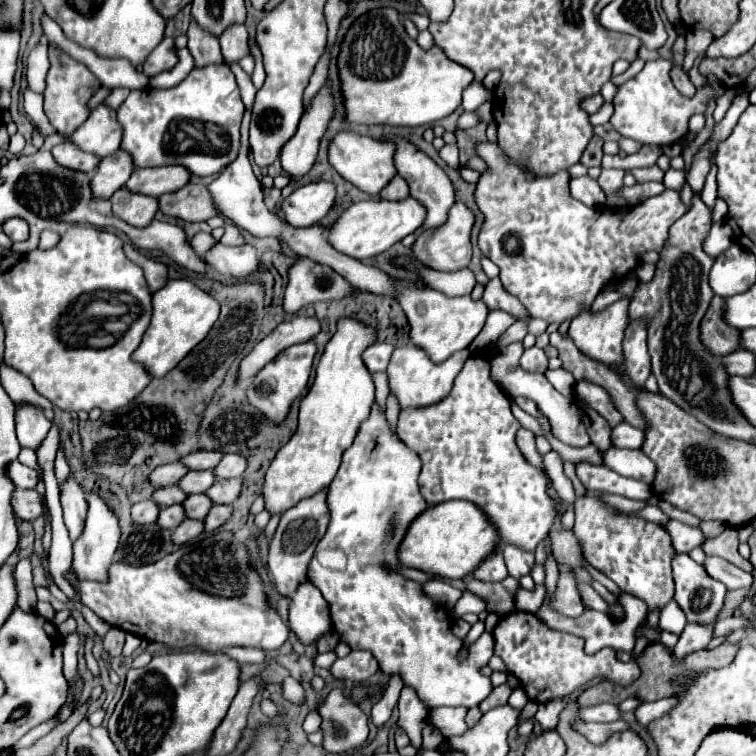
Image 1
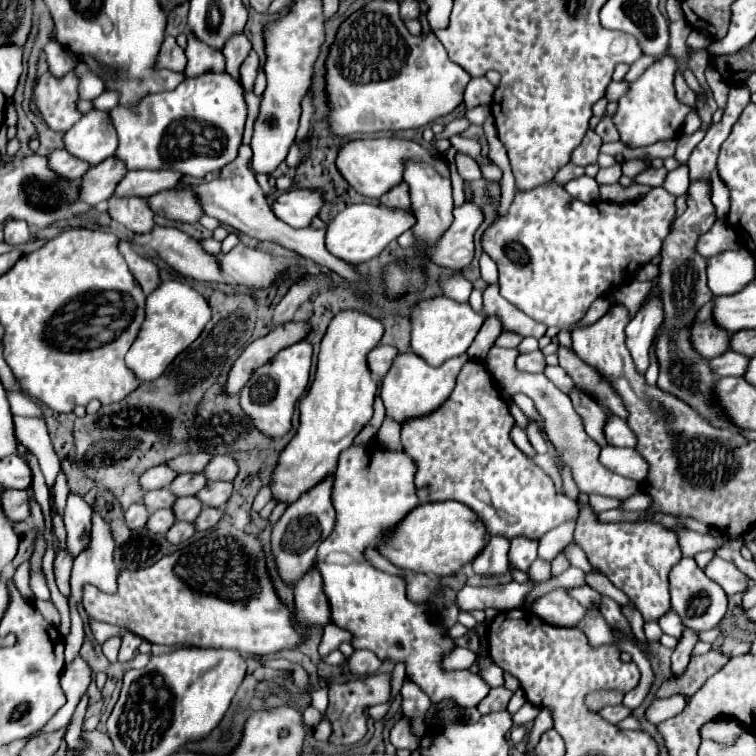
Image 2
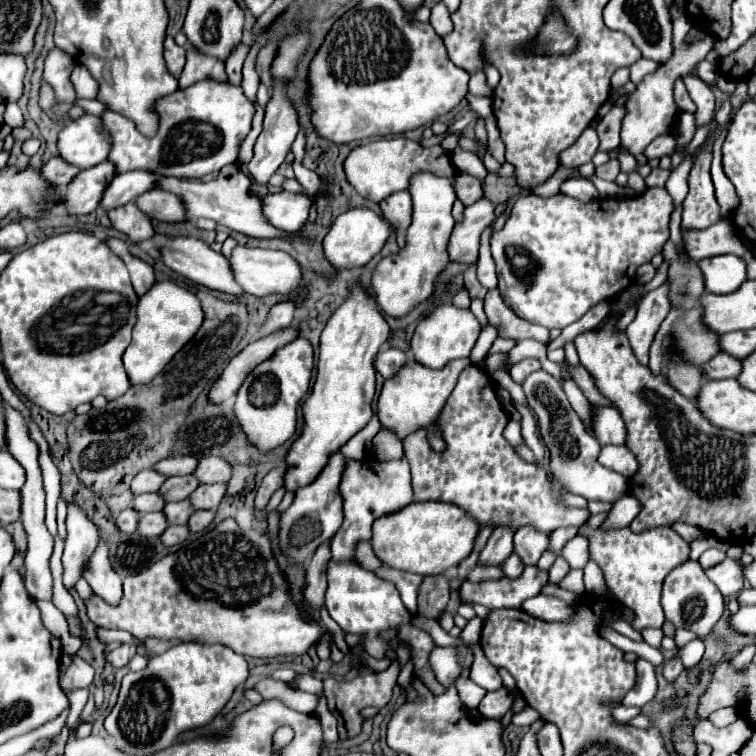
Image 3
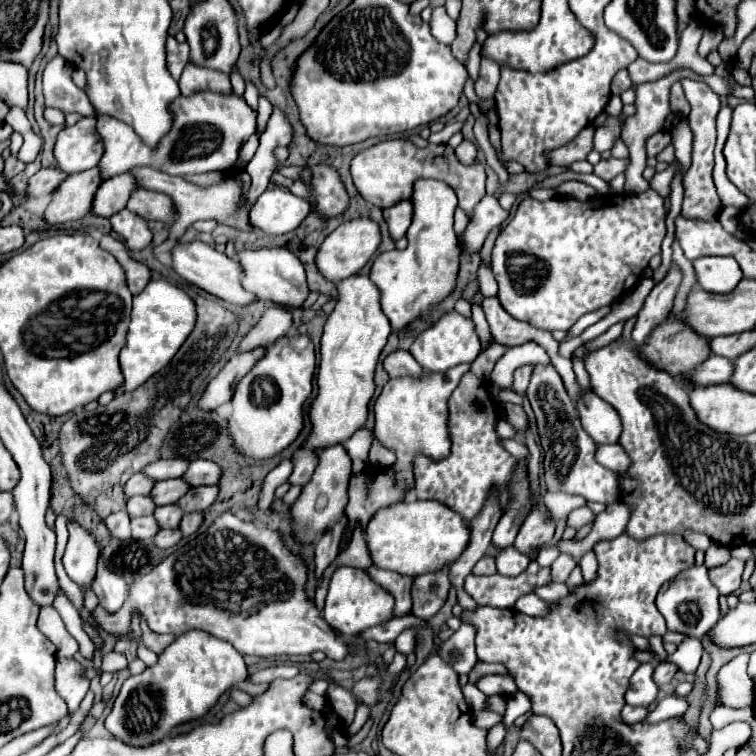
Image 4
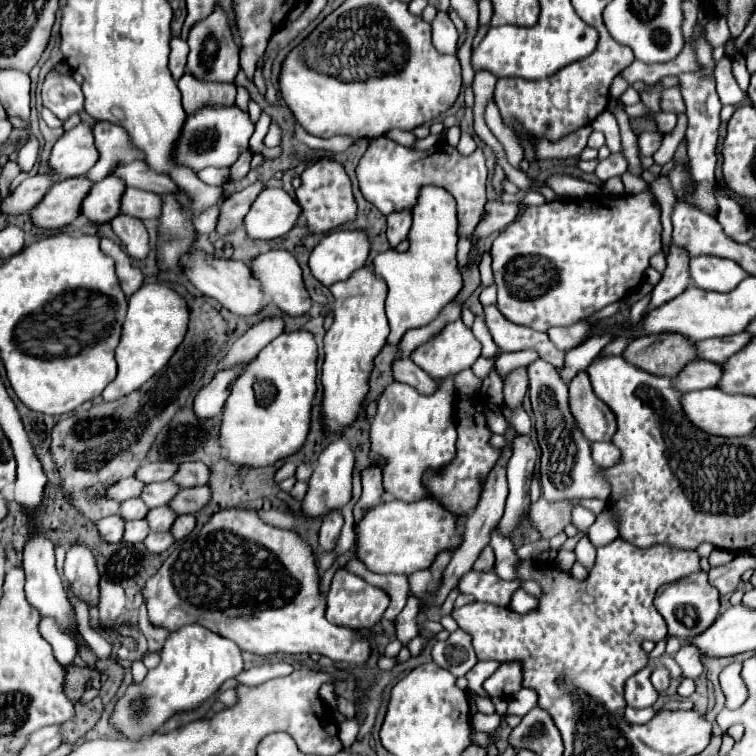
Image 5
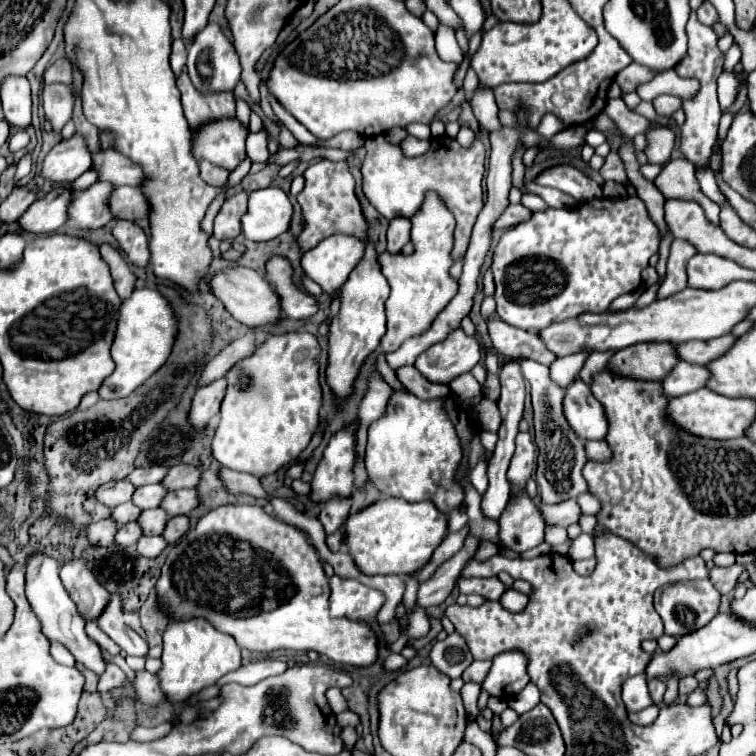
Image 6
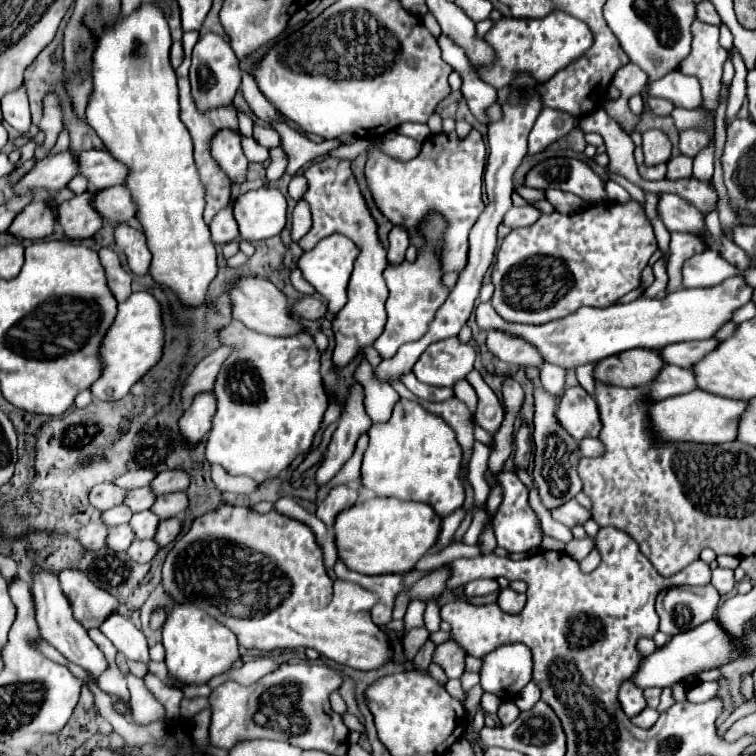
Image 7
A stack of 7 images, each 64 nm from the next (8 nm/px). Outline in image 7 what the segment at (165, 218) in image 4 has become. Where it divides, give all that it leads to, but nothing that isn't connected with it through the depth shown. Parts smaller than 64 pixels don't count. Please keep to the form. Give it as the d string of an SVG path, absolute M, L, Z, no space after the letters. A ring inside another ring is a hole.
M112 186L98 190L92 198L92 206L100 212L100 216L120 224L128 222L136 216L136 202L132 200L128 188L124 186Z

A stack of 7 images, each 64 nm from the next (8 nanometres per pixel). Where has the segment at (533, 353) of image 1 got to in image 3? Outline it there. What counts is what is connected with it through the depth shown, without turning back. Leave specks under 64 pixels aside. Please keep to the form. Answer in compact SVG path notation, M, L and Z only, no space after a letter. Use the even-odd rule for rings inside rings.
M526 358L526 360L520 360L518 364L514 364L512 368L510 368L510 376L512 376L512 380L514 382L522 382L528 374L532 374L534 370L540 370L542 366L540 366L540 360L538 358Z

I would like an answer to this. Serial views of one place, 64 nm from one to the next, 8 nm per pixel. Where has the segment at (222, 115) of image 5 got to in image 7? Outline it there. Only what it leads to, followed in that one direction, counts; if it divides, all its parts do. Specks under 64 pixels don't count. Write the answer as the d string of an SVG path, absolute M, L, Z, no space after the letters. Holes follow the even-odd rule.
M228 128L216 132L210 140L210 154L218 162L218 166L230 176L232 182L244 182L246 180L246 168L248 160L242 152L242 134L232 132Z

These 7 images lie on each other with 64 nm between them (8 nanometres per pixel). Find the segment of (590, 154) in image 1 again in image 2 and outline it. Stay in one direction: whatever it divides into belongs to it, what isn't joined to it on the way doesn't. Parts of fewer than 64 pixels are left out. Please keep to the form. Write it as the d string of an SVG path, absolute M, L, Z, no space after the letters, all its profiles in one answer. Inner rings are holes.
M590 130L588 136L584 138L584 144L580 144L580 148L576 148L576 152L572 154L572 164L578 164L578 166L596 164L600 146L602 146L602 138L594 130Z

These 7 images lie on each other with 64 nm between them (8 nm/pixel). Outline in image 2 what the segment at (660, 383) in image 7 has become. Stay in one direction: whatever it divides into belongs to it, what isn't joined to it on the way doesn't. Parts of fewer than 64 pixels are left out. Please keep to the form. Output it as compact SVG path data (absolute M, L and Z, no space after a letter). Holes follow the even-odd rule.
M730 350L724 356L712 358L710 364L718 376L744 376L748 370L748 360L750 360L748 356L742 356L740 352Z

